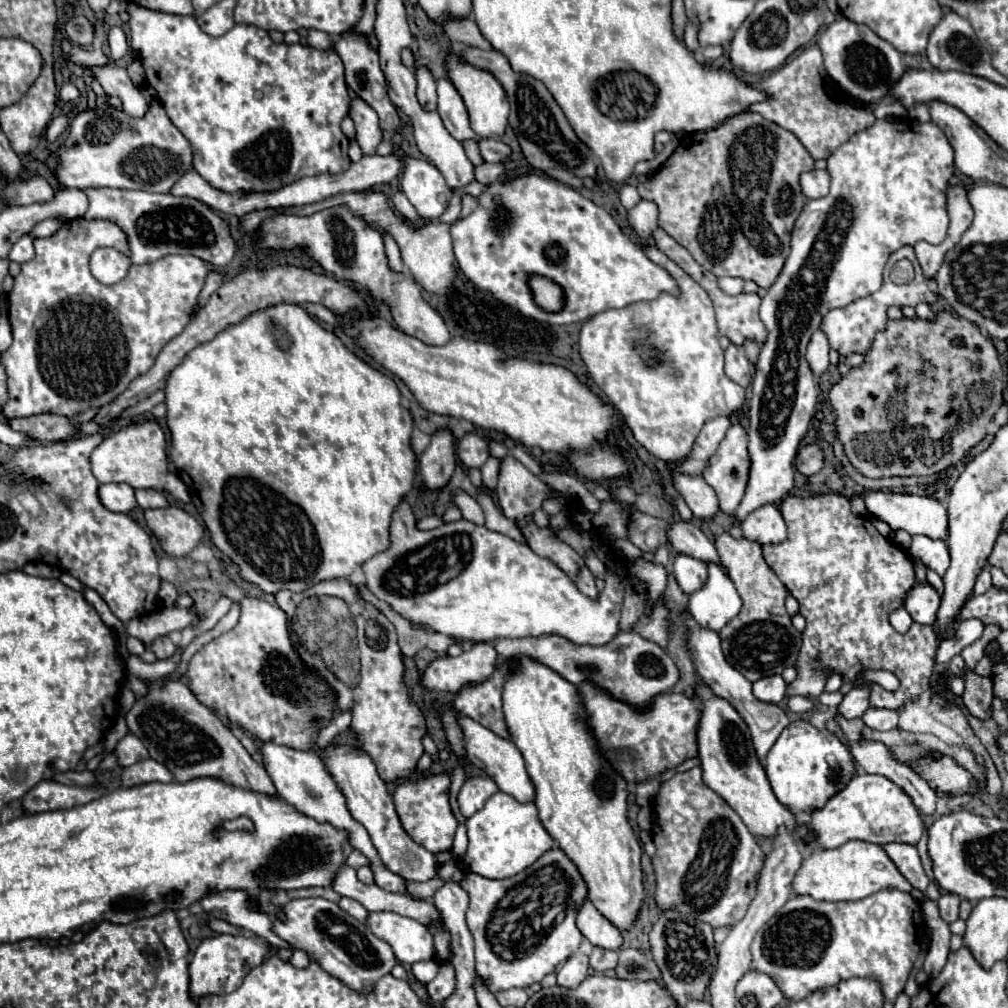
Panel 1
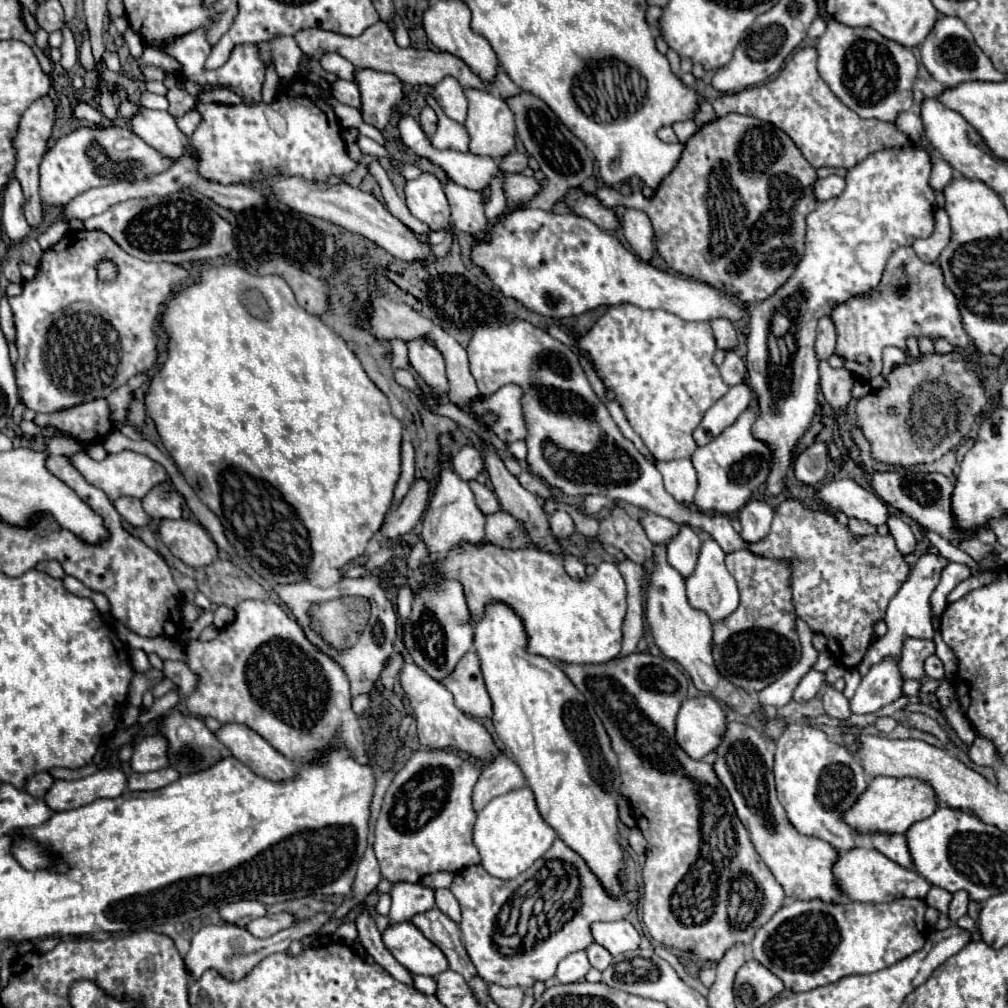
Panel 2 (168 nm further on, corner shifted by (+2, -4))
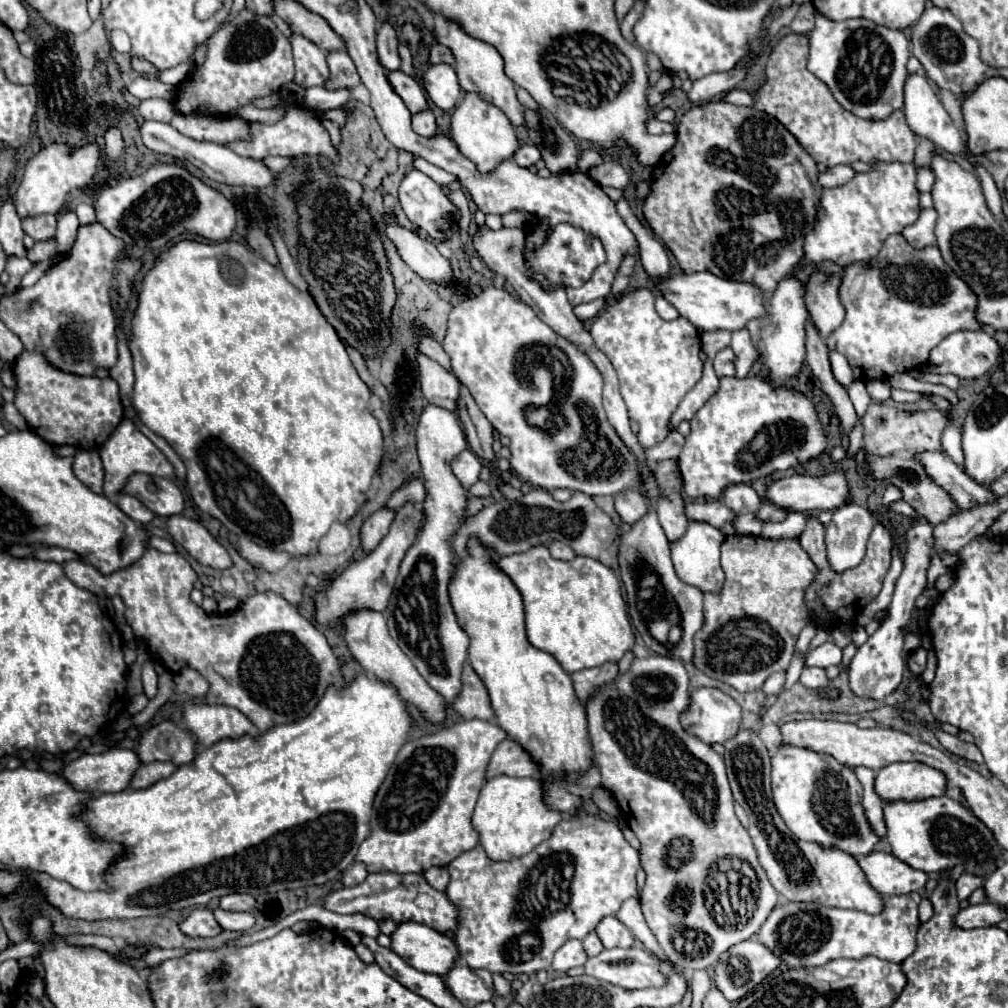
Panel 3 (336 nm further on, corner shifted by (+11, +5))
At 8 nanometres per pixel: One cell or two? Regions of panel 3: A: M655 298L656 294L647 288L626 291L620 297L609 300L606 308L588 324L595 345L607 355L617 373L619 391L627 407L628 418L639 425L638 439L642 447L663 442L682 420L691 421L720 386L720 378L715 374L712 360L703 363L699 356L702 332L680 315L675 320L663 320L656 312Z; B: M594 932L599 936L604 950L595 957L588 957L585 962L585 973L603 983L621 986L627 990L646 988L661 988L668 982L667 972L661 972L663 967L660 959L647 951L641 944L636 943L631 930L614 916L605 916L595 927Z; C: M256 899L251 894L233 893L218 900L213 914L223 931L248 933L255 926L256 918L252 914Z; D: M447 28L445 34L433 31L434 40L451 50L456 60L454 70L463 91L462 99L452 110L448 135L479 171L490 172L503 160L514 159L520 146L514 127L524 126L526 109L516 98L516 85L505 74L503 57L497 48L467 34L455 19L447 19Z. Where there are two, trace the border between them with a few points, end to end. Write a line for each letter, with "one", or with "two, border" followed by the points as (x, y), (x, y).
A: two, border (704, 363), (702, 375), (670, 415), (670, 426), (672, 429)
B: two, border (636, 943), (625, 948), (616, 946), (604, 949)
C: two, border (216, 906), (228, 910), (251, 911)
D: two, border (463, 93), (467, 91), (478, 93), (484, 99), (496, 105), (514, 126)

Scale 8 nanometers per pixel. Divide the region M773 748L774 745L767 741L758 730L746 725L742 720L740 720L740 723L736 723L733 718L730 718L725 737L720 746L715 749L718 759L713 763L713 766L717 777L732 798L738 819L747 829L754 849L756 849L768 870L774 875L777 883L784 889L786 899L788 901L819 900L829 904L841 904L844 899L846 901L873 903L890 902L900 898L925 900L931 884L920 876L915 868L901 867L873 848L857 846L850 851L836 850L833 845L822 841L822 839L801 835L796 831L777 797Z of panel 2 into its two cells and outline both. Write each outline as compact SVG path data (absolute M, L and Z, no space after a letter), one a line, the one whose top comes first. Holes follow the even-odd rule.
M730 718L725 737L715 749L718 759L713 763L714 771L732 798L738 819L747 829L754 849L784 889L786 899L841 904L845 895L836 884L833 872L839 850L817 837L801 835L790 823L777 797L773 748L758 730L742 720L736 723Z
M857 846L850 851L839 850L839 859L834 864L833 872L846 901L884 903L900 898L925 900L931 888L931 884L915 868L901 867L873 848Z

